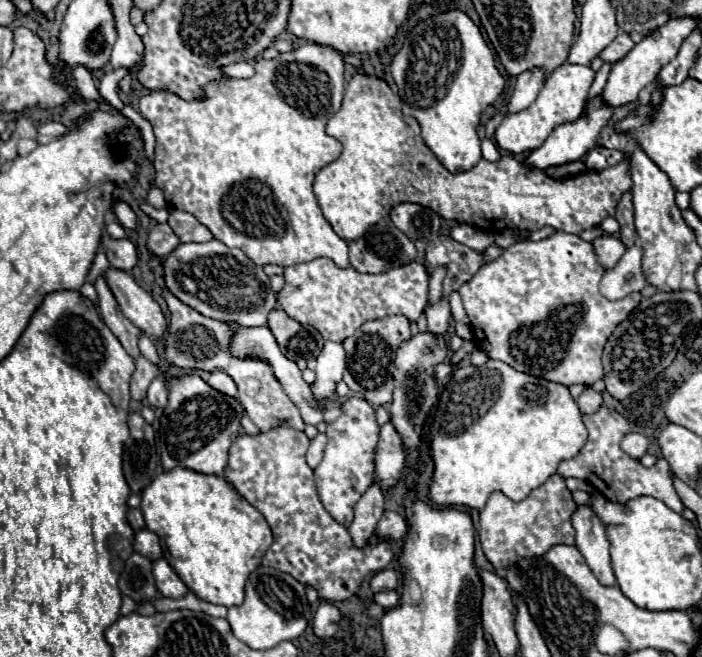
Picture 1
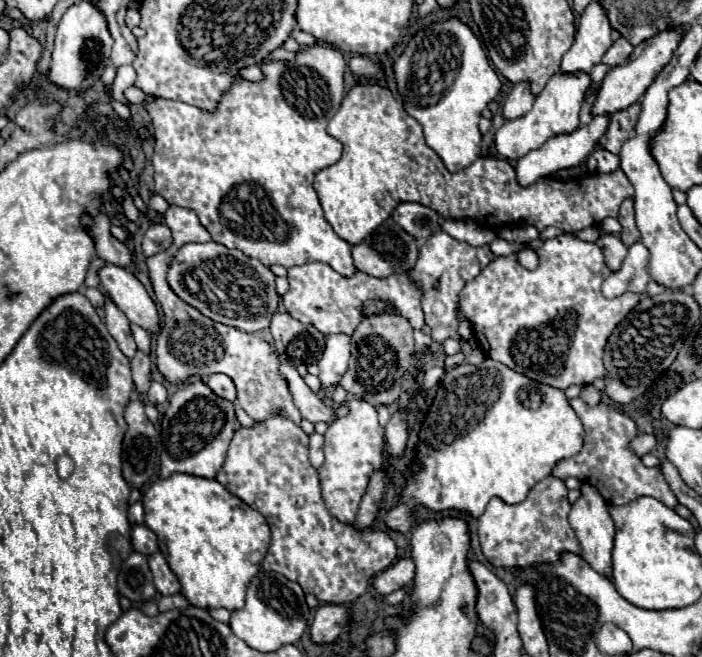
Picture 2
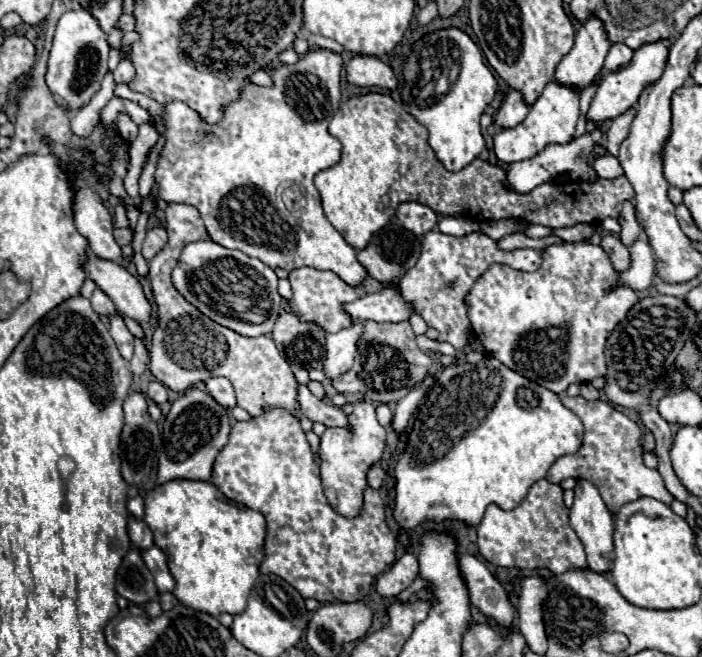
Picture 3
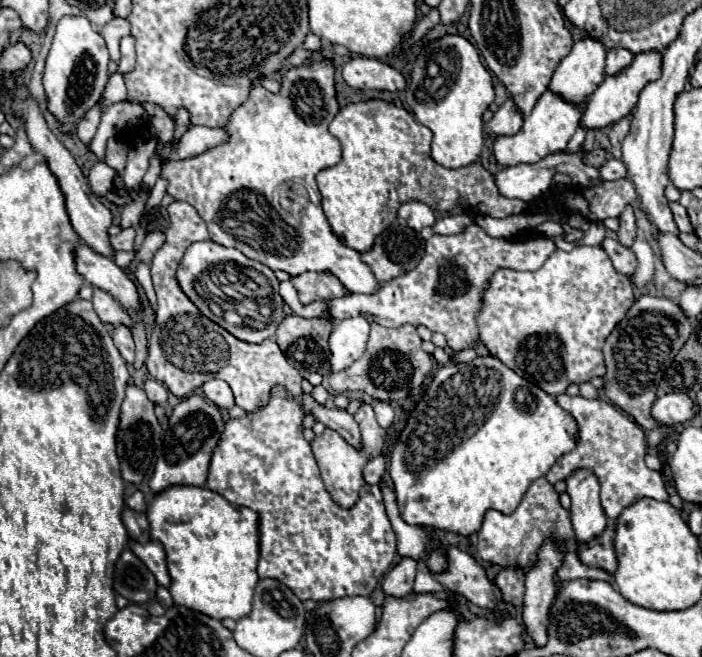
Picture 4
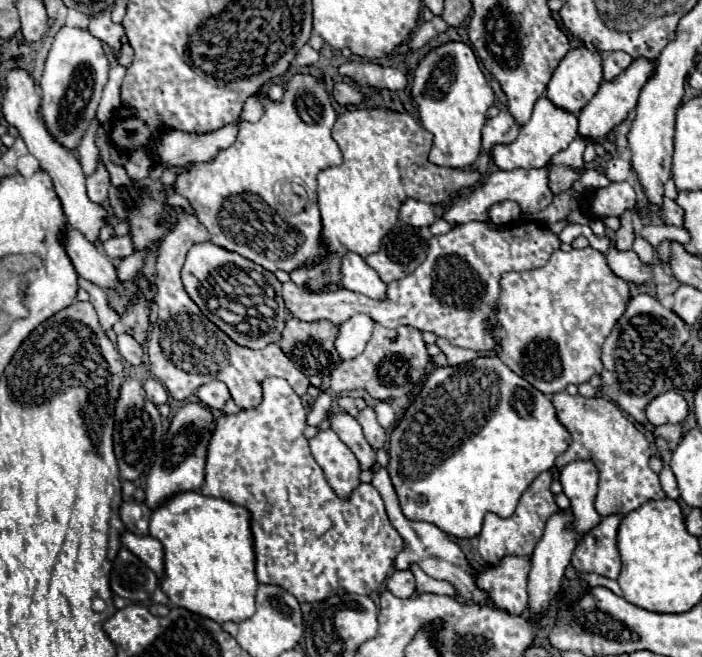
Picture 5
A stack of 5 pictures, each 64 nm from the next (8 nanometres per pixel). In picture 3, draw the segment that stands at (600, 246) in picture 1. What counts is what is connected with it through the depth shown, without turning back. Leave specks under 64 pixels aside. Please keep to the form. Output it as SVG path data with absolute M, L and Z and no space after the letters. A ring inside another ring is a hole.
M608 234L608 236L602 238L602 244L600 244L600 246L606 250L606 254L610 256L612 266L614 266L618 272L624 272L624 270L630 268L630 252L628 252L628 248L620 242L620 238Z

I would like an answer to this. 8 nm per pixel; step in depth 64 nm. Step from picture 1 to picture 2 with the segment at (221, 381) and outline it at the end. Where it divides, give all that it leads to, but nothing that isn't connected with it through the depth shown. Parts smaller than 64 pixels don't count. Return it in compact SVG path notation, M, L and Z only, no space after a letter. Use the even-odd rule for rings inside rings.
M212 374L212 376L208 376L206 386L208 386L216 396L220 396L220 398L224 398L224 400L228 400L228 402L234 402L234 400L236 400L234 382L232 382L228 376L224 376L224 374Z

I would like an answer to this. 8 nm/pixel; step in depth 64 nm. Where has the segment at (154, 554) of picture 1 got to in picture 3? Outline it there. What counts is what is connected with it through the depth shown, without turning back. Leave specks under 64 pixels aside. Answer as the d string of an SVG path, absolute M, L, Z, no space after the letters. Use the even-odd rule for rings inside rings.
M128 516L128 536L132 540L132 546L138 548L138 550L150 548L154 544L152 542L152 532L146 526L146 522L144 520L138 520L134 516Z

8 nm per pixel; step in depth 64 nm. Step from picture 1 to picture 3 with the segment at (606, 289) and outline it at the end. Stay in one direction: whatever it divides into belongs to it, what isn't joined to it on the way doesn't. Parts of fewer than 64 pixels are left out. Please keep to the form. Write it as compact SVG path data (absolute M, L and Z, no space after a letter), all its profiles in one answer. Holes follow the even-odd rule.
M636 240L630 246L632 264L628 272L620 274L620 282L630 286L632 290L648 290L652 284L652 278L656 276L656 260L650 244L646 240Z

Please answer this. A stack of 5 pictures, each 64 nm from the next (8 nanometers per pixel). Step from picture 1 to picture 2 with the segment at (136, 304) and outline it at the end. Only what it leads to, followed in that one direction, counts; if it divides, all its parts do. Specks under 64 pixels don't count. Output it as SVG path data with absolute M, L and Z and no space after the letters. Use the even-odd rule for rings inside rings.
M104 264L98 270L98 278L102 292L110 296L110 300L126 314L130 322L140 324L148 332L158 332L160 316L156 304L130 270L114 264Z

